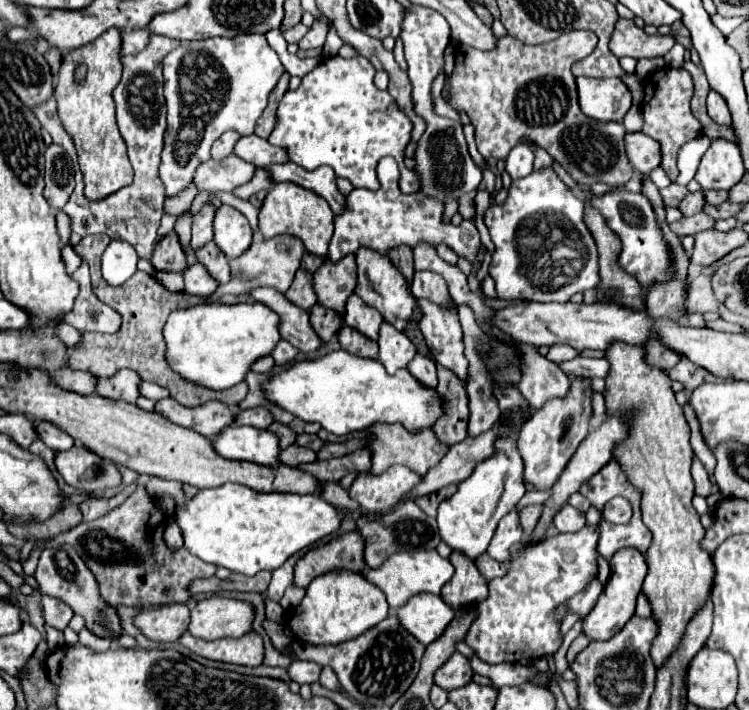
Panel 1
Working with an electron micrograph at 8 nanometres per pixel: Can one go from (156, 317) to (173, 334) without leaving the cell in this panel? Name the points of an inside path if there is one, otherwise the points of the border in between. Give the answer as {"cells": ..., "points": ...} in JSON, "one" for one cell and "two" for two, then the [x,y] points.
{"cells":"two","points":[[198,303],[173,311],[164,326],[165,355],[168,359],[169,367],[174,372],[177,372],[177,374]]}

